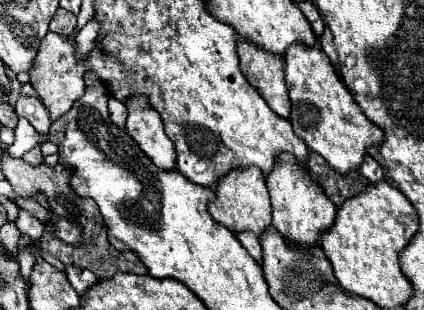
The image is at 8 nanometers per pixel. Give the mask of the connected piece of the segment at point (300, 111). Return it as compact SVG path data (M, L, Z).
M300 42L292 44L284 52L284 80L292 102L288 120L296 136L300 136L310 150L318 152L336 172L346 174L354 168L360 168L366 148L384 140L384 132L364 116L350 90L336 74L328 56L320 48Z

